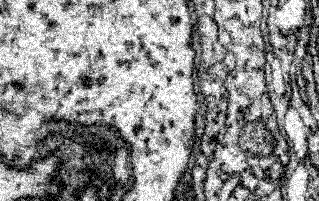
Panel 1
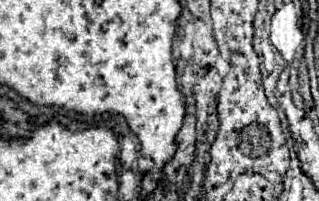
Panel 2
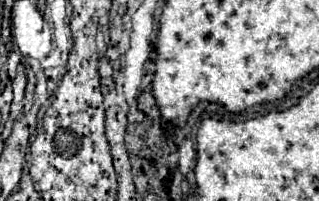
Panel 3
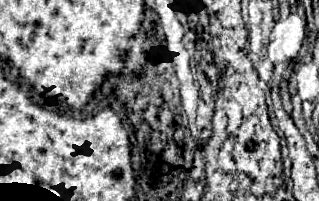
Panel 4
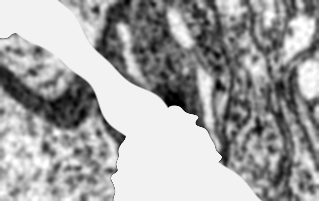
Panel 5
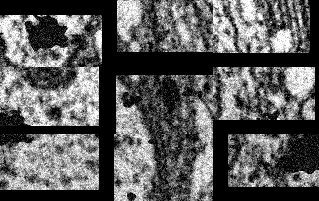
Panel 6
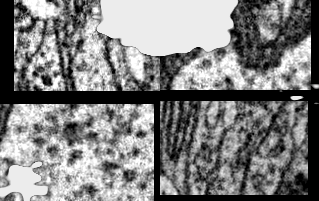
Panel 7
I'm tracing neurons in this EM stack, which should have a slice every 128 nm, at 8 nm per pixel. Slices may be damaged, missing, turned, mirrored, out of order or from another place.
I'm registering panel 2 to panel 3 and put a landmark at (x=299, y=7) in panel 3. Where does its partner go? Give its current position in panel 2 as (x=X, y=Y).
(x=19, y=7)

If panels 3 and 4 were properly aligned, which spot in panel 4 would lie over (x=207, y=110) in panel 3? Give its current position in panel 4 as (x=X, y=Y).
(x=111, y=110)

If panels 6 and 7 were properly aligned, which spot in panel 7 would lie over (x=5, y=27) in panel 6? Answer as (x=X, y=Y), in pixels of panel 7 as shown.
(x=299, y=2)

